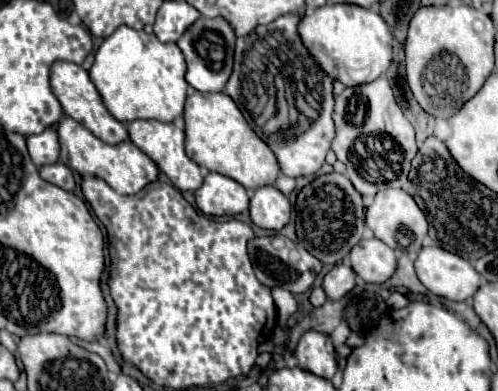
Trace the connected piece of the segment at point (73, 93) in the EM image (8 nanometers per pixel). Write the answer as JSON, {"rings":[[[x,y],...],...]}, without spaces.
{"rings":[[[68,61],[54,63],[52,73],[50,73],[50,85],[52,85],[52,93],[60,101],[64,113],[68,117],[72,117],[74,121],[78,121],[80,125],[84,125],[86,129],[90,129],[98,139],[106,141],[108,145],[118,145],[128,139],[128,129],[108,113],[108,109],[102,103],[102,97],[98,95],[94,83],[88,77],[88,71],[84,71],[82,65],[68,63]]]}

